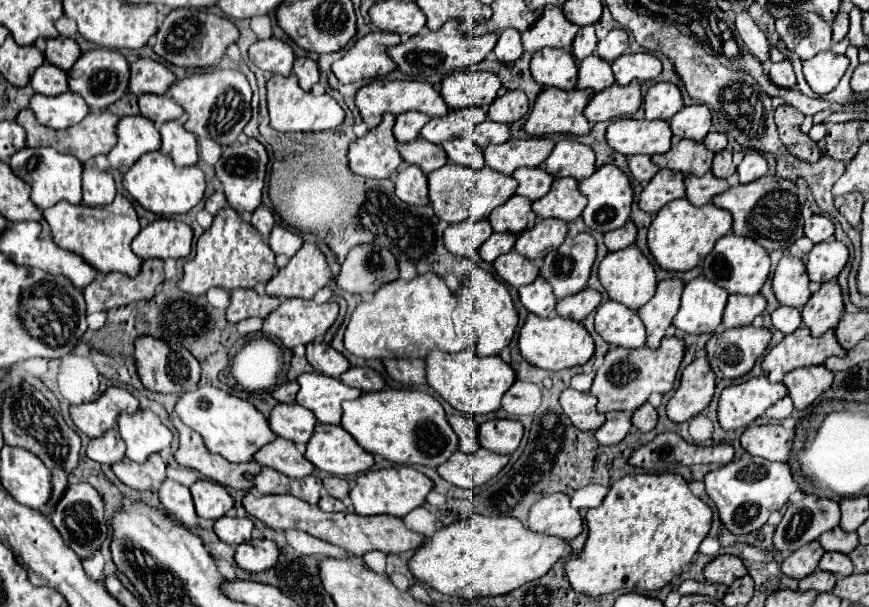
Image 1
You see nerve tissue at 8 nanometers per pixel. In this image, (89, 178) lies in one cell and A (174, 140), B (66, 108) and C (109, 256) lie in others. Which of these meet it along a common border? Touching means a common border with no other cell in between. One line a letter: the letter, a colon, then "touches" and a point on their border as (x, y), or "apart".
A: apart
B: apart
C: touches (99, 205)

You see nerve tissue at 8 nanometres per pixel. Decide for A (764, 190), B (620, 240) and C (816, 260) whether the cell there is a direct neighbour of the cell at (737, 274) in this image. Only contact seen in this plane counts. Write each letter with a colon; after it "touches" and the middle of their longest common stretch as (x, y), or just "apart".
A: touches (751, 239)
B: apart
C: apart

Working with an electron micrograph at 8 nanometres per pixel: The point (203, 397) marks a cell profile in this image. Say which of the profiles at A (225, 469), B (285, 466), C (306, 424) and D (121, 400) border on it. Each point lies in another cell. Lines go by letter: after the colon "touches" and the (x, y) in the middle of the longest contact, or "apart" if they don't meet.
A: touches (205, 444)
B: touches (263, 445)
C: touches (270, 427)
D: apart

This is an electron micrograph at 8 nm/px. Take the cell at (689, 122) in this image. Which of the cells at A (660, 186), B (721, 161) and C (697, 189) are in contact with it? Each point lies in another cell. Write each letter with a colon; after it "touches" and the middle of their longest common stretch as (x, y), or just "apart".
A: apart
B: apart
C: apart

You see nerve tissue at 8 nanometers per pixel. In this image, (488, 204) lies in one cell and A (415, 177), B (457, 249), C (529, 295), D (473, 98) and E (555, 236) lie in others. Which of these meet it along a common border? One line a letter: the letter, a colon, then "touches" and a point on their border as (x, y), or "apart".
A: touches (426, 190)
B: touches (468, 219)
C: apart
D: apart
E: apart

